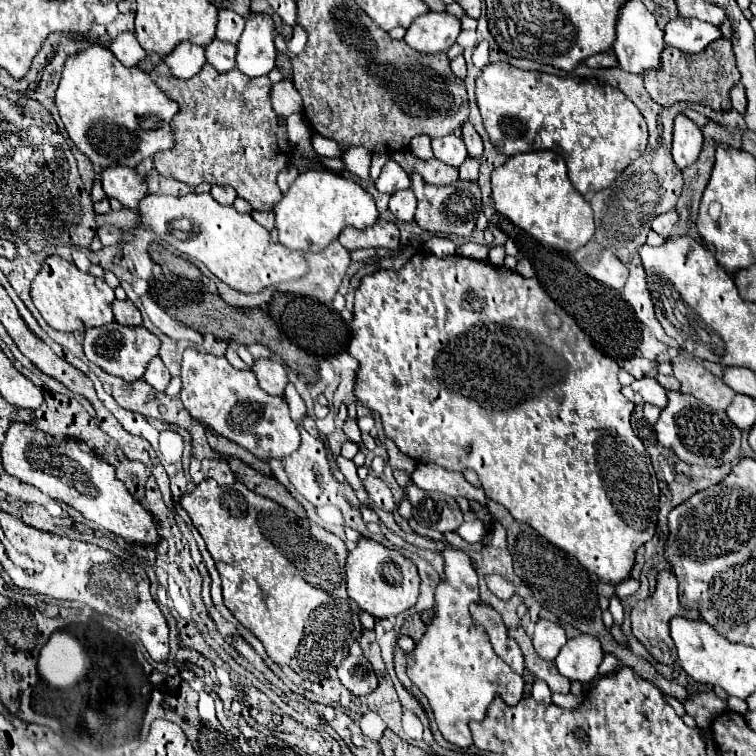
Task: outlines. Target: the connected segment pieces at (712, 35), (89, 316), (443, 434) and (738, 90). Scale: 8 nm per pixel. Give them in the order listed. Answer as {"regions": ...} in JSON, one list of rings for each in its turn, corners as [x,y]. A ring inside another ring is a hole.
{"regions":[[[[676,17],[664,29],[666,45],[672,45],[688,53],[700,53],[708,43],[721,37],[718,27],[702,23],[698,19],[684,19],[684,17]]],[[[46,257],[40,273],[32,281],[32,303],[40,311],[42,319],[56,331],[86,331],[90,327],[102,327],[114,321],[112,301],[114,291],[104,279],[92,277],[90,273],[78,271],[78,267],[62,257]]],[[[416,253],[412,255],[400,271],[380,269],[362,277],[356,293],[354,293],[354,311],[352,311],[352,331],[354,337],[348,345],[348,353],[358,361],[358,373],[354,381],[356,399],[370,411],[376,411],[382,421],[384,435],[396,443],[396,447],[422,463],[434,463],[448,471],[464,473],[472,469],[478,473],[482,481],[482,489],[488,499],[504,505],[510,515],[528,523],[536,533],[544,535],[546,541],[564,549],[578,557],[578,561],[596,573],[600,579],[616,585],[618,581],[630,577],[630,569],[634,565],[634,553],[640,545],[648,543],[656,531],[658,521],[658,479],[650,463],[650,455],[642,441],[634,435],[630,425],[630,415],[634,403],[630,403],[622,395],[622,385],[618,381],[620,365],[602,355],[584,331],[574,323],[570,315],[566,315],[542,289],[538,279],[524,279],[516,271],[508,267],[496,267],[484,261],[466,259],[460,255],[438,259],[432,253]],[[556,313],[558,317],[566,317],[566,325],[552,329],[546,325],[544,315]]],[[[740,83],[732,87],[730,99],[732,99],[732,107],[734,107],[740,115],[744,115],[744,109],[746,109],[746,93],[744,93],[744,87],[742,87]]]]}

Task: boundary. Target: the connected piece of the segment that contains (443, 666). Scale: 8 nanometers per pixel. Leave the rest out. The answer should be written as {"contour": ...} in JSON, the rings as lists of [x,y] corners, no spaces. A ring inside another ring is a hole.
{"contour":[[[446,547],[442,555],[446,567],[442,583],[436,589],[436,617],[408,655],[406,673],[428,697],[442,737],[456,747],[470,747],[470,719],[482,719],[488,703],[497,693],[505,703],[515,706],[523,697],[524,679],[522,675],[512,673],[512,669],[494,653],[484,631],[472,623],[468,605],[480,601],[478,575],[472,559],[464,551],[452,547]]]}

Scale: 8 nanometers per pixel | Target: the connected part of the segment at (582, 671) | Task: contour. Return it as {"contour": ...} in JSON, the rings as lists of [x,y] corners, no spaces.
{"contour":[[[578,635],[574,639],[568,639],[566,645],[560,649],[558,657],[554,659],[558,671],[580,683],[588,683],[598,675],[598,665],[602,661],[604,653],[600,649],[600,641],[596,637]]]}

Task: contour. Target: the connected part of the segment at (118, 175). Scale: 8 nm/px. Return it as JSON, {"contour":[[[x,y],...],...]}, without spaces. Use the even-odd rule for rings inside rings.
{"contour":[[[106,167],[102,171],[102,189],[128,209],[136,209],[138,201],[146,197],[146,181],[130,167]]]}

